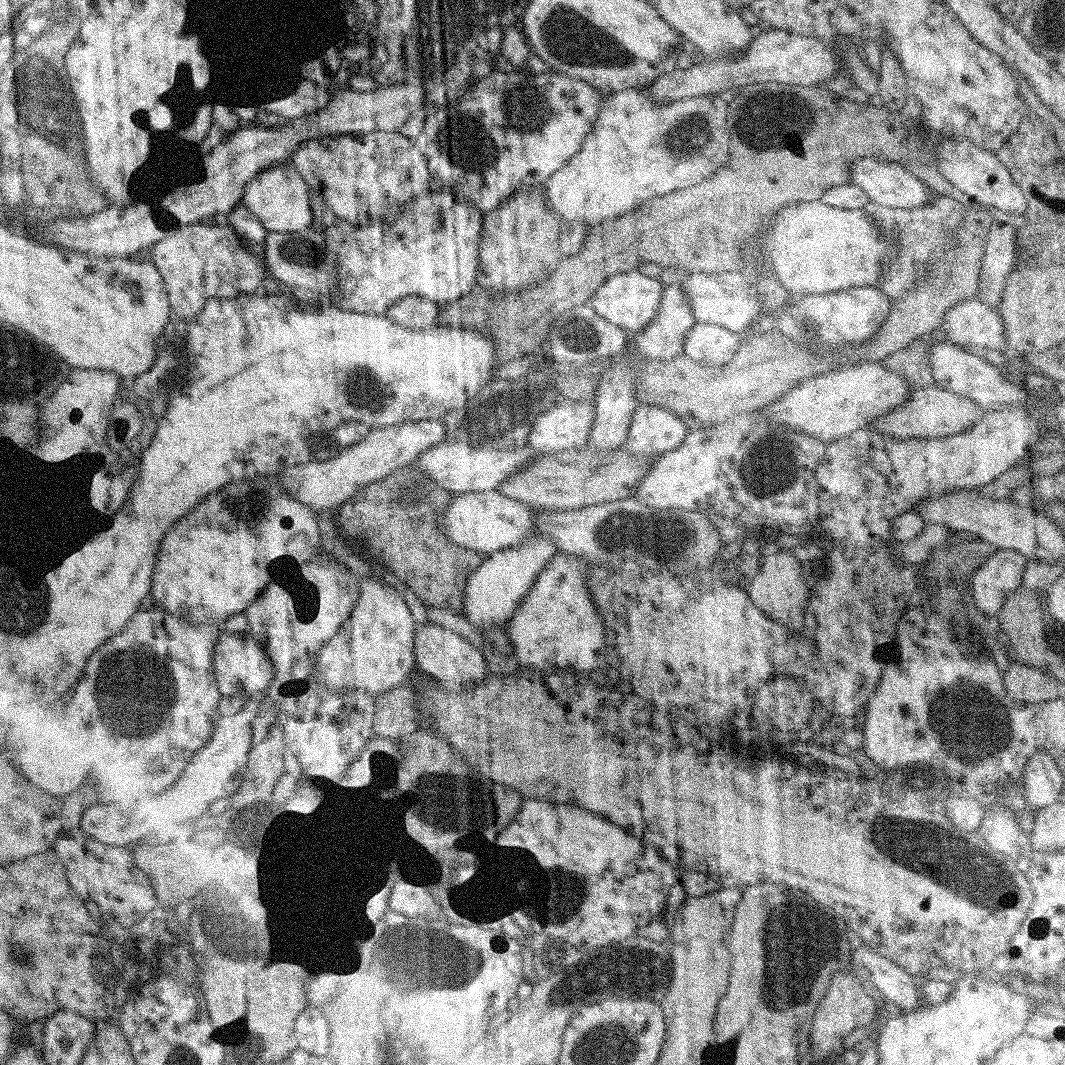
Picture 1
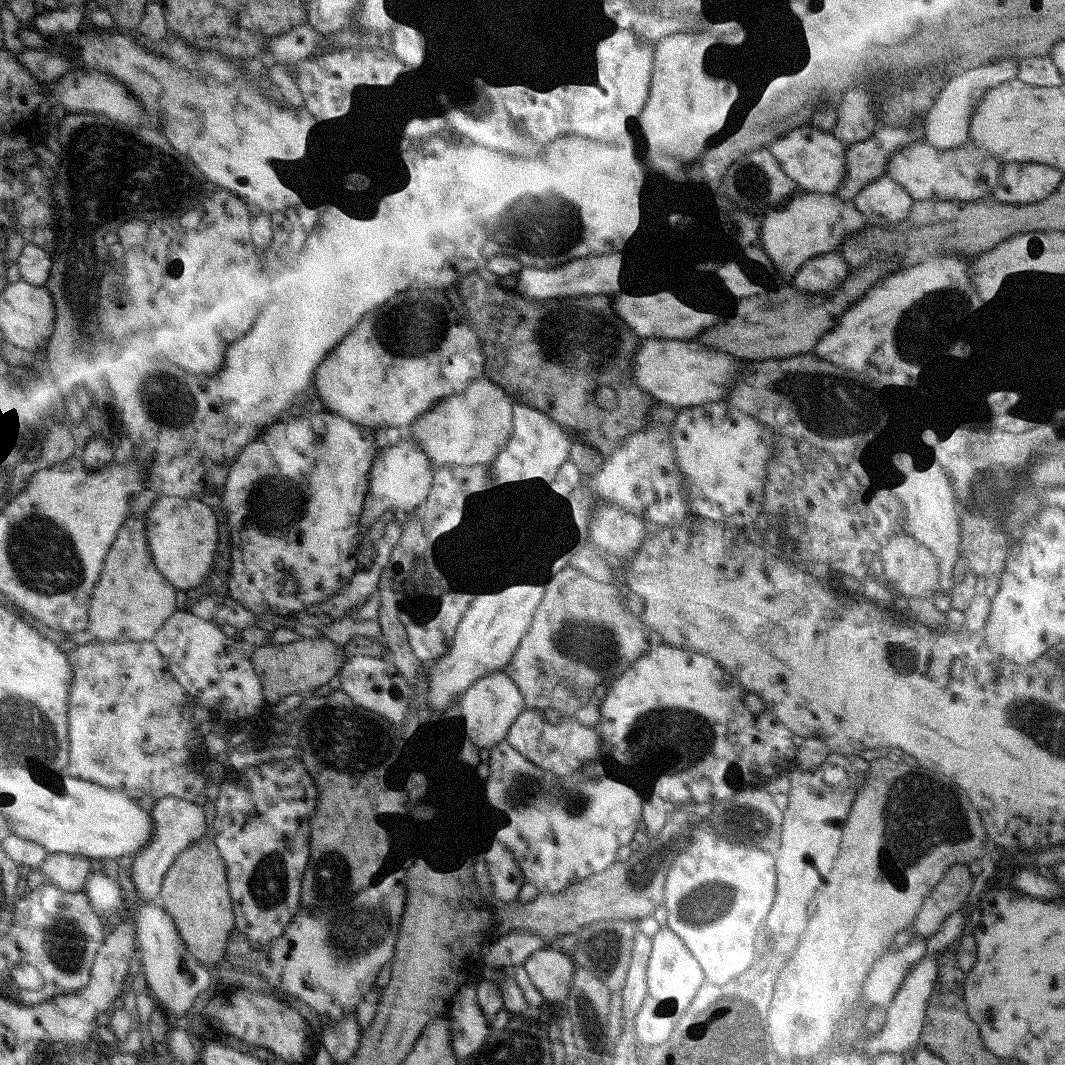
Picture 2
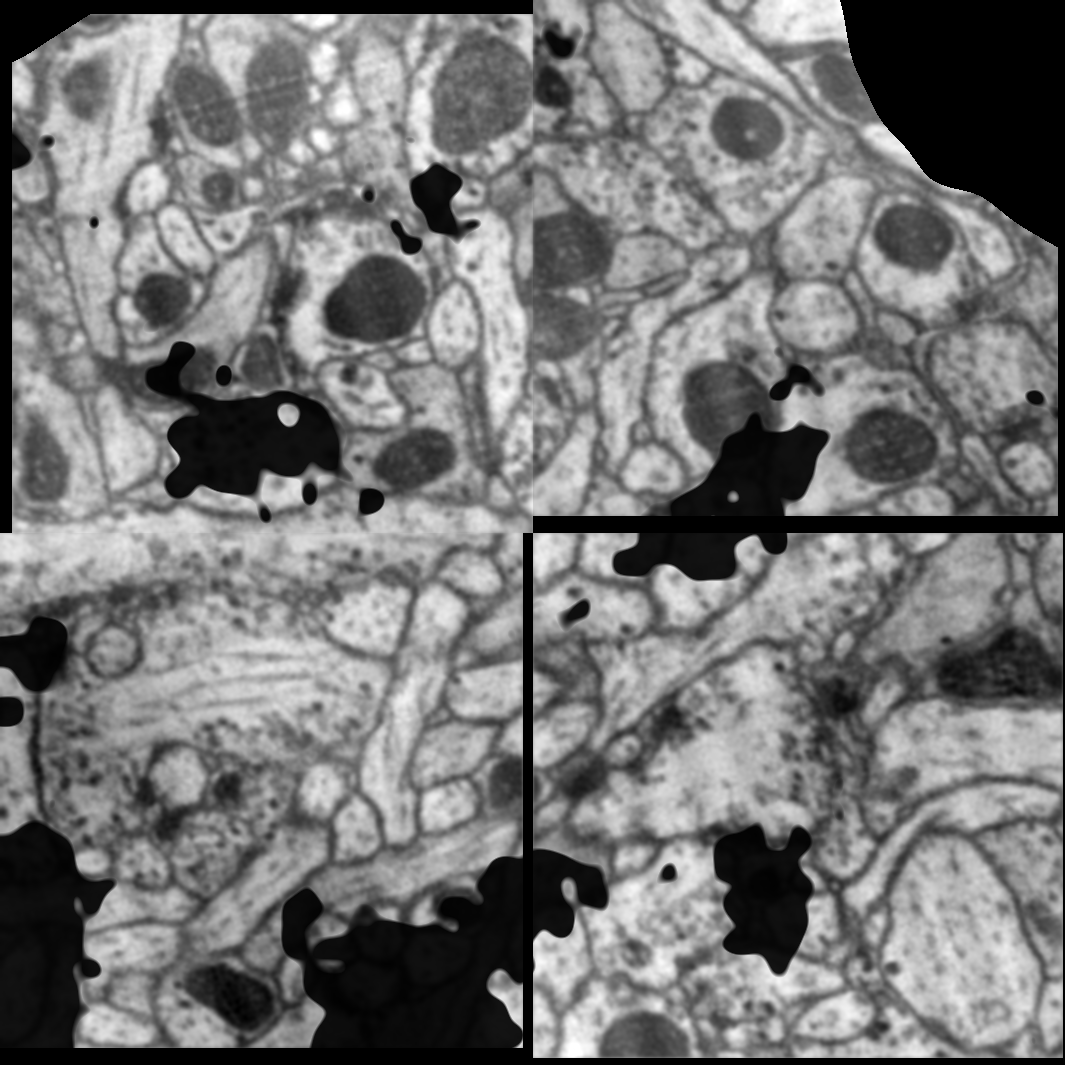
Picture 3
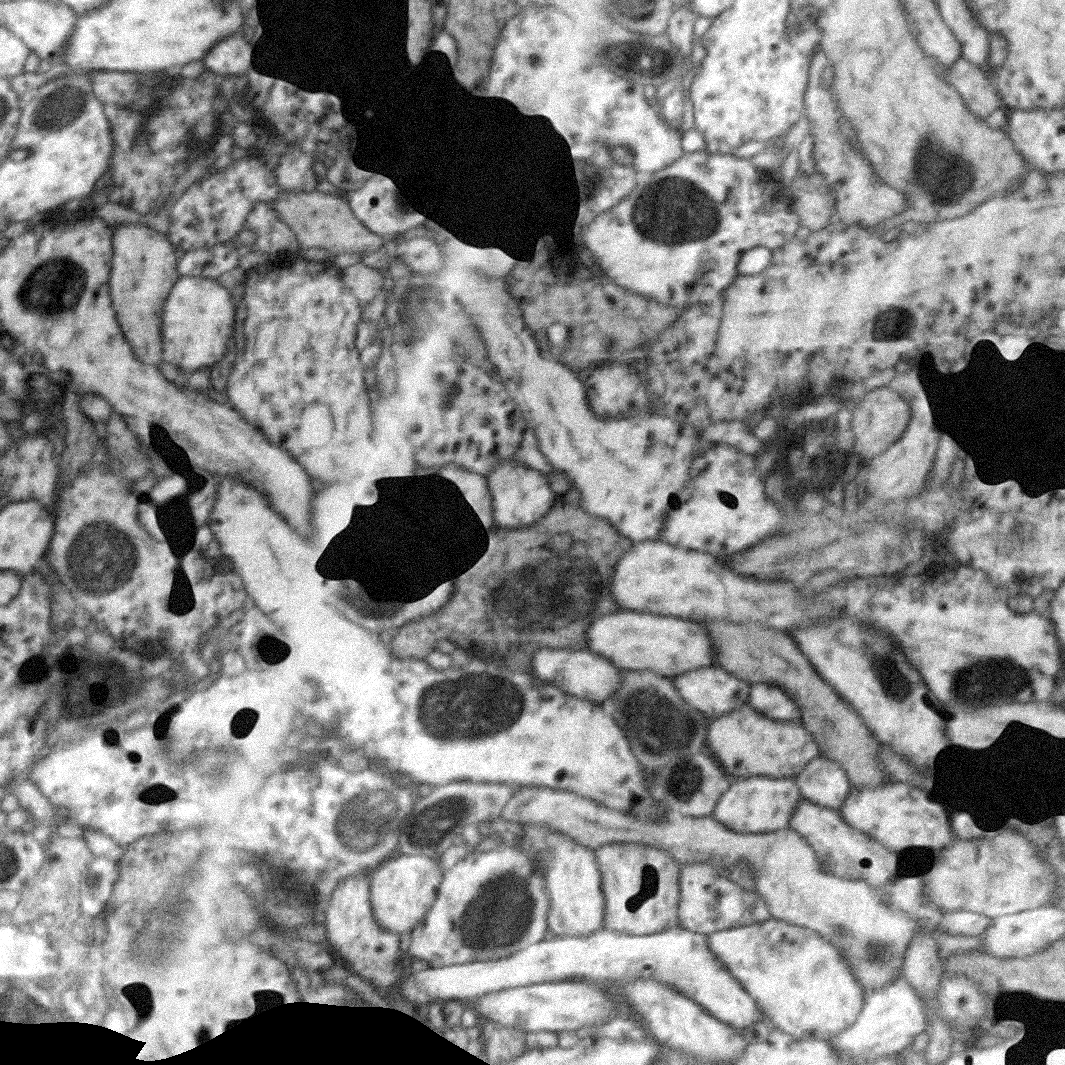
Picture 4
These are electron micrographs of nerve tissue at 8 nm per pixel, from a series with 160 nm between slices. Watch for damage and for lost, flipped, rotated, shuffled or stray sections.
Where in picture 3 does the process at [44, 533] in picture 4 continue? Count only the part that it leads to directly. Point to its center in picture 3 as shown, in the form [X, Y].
[1026, 465]

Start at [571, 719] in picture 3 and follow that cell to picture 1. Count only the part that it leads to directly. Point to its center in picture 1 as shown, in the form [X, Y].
[461, 469]

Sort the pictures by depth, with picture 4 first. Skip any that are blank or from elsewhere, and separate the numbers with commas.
4, 2, 1, 3

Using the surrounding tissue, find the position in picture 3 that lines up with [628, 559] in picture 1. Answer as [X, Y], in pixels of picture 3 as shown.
[322, 723]

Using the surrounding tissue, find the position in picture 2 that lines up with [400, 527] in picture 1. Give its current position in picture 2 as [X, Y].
[554, 363]

